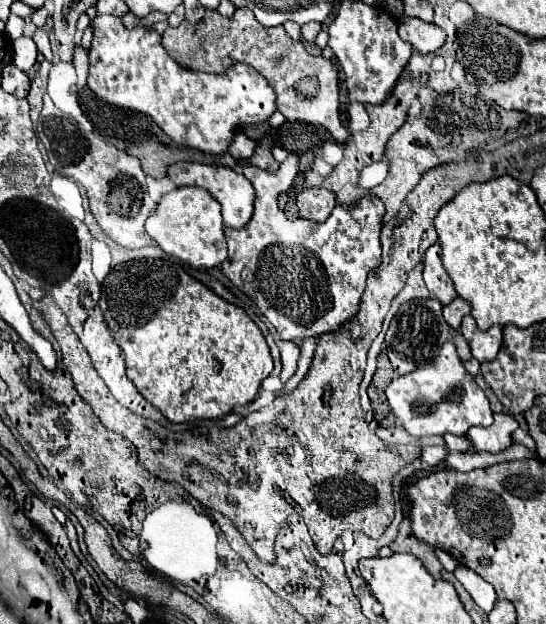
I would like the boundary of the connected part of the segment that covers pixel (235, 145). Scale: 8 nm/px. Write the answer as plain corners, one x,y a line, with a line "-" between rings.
238,133
238,135
234,137
234,141
232,141
232,145
228,147
228,153
230,153
232,157
236,157
236,159
248,159
248,157
252,157
252,153
254,153
254,141
248,139
246,135

